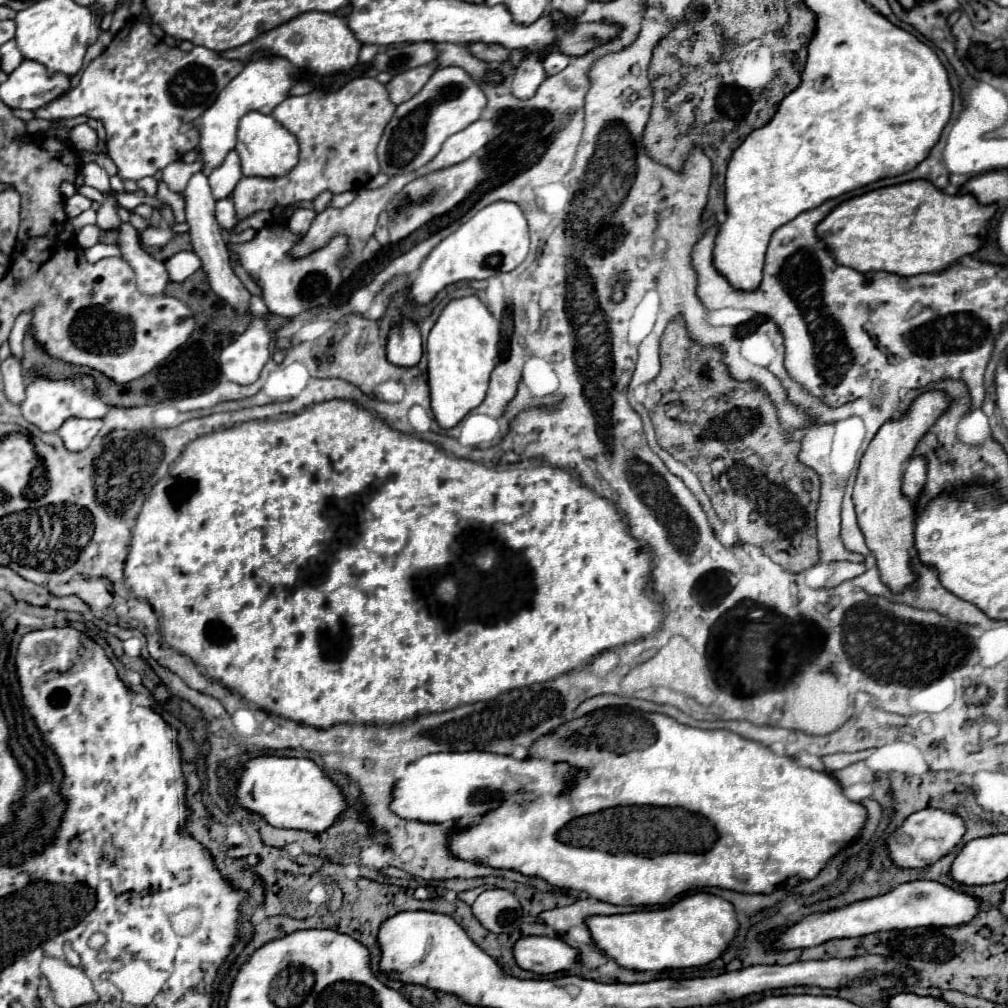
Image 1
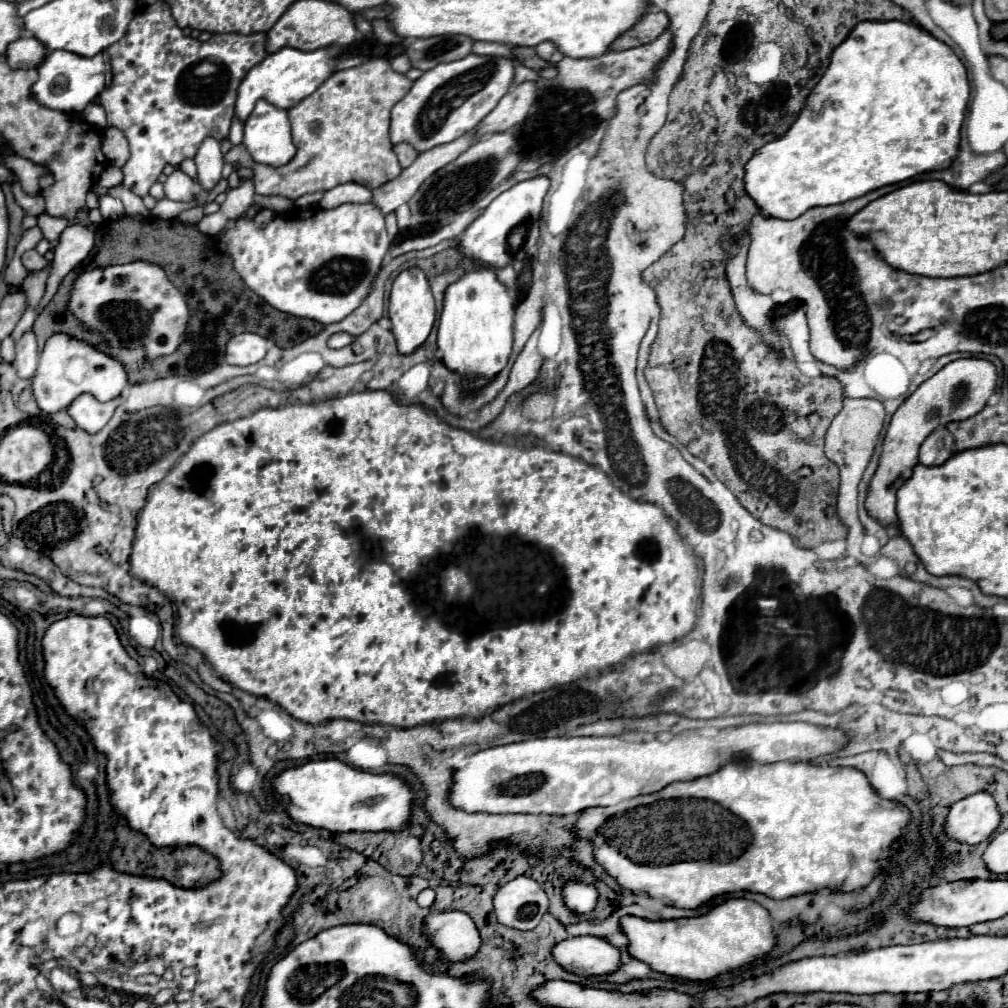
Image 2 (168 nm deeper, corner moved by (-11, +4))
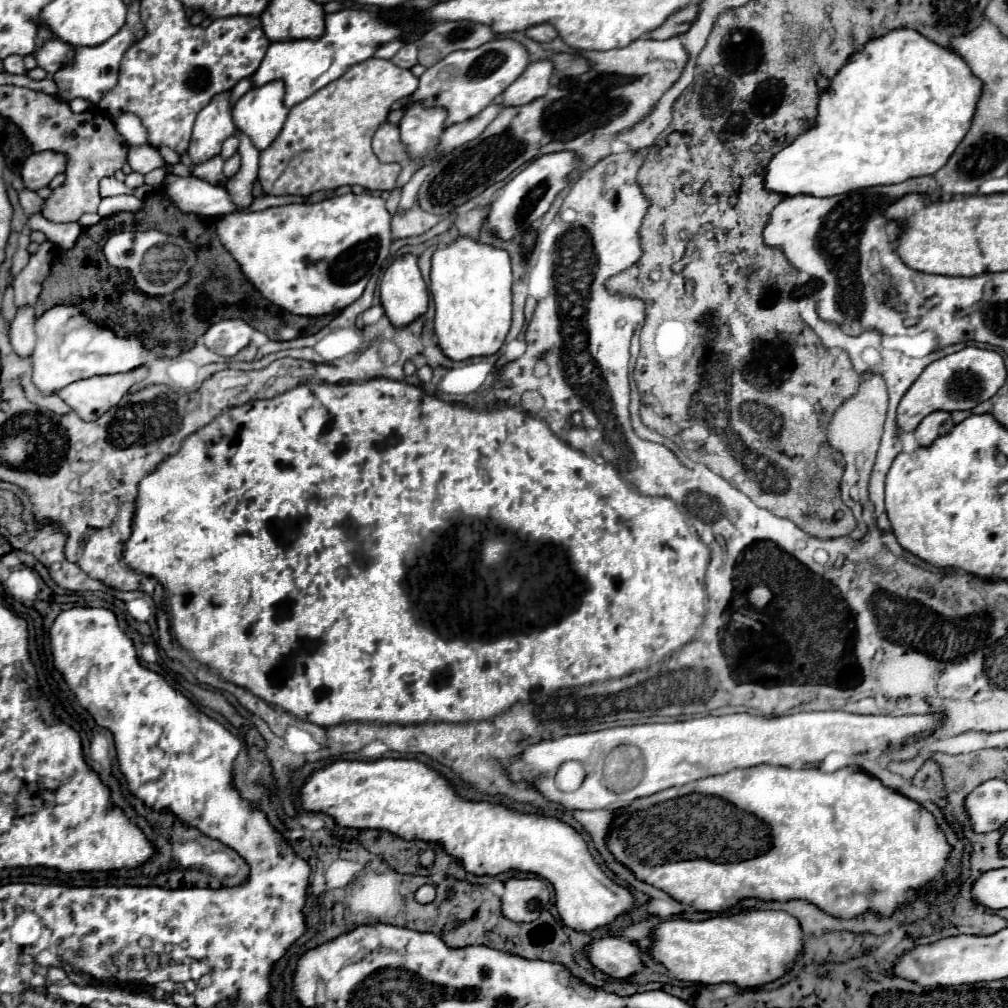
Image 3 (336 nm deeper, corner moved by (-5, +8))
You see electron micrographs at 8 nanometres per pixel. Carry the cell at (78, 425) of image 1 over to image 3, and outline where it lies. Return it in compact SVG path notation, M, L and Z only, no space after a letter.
M136 368L126 374L92 376L68 384L58 396L86 422L98 420L104 412L120 402L128 388L146 378L146 368Z

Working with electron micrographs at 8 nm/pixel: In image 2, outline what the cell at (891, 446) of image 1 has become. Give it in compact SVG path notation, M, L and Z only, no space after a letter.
M960 358L946 364L934 376L924 380L914 394L910 394L902 406L892 416L888 426L882 456L878 470L870 482L870 490L866 496L866 508L870 516L874 516L884 526L896 526L896 490L904 484L908 476L912 476L912 468L918 464L918 448L926 440L930 432L946 426L954 420L966 420L978 414L996 388L996 366L984 358Z

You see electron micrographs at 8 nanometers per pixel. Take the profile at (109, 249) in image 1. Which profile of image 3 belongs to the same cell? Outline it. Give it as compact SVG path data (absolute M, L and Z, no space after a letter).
M224 320L224 322L212 324L206 330L206 334L202 336L202 344L224 358L232 358L250 344L252 334L254 334L254 328L250 328L246 322Z

